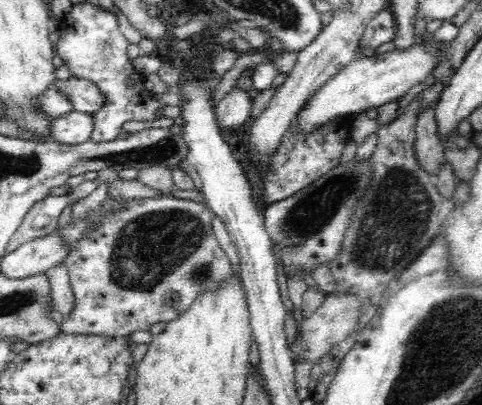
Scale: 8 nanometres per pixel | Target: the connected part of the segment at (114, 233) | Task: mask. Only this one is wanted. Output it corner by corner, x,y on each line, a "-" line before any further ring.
166,195
136,198
116,212
108,212
98,220
94,230
80,238
64,256
75,302
72,312
63,316
60,332
128,337
134,330
147,330
154,322
168,322
185,312
200,292
216,288
232,272
230,261
220,249
212,230
214,217
202,202

